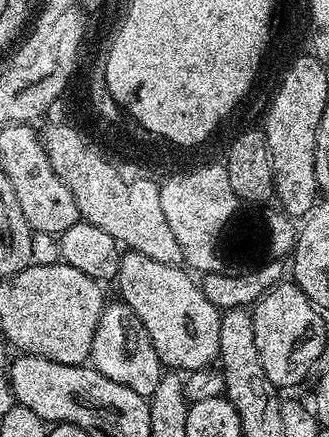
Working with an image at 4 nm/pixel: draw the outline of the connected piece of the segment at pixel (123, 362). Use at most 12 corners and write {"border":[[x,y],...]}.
{"border":[[122,299],[104,304],[90,364],[150,398],[159,356]]}

